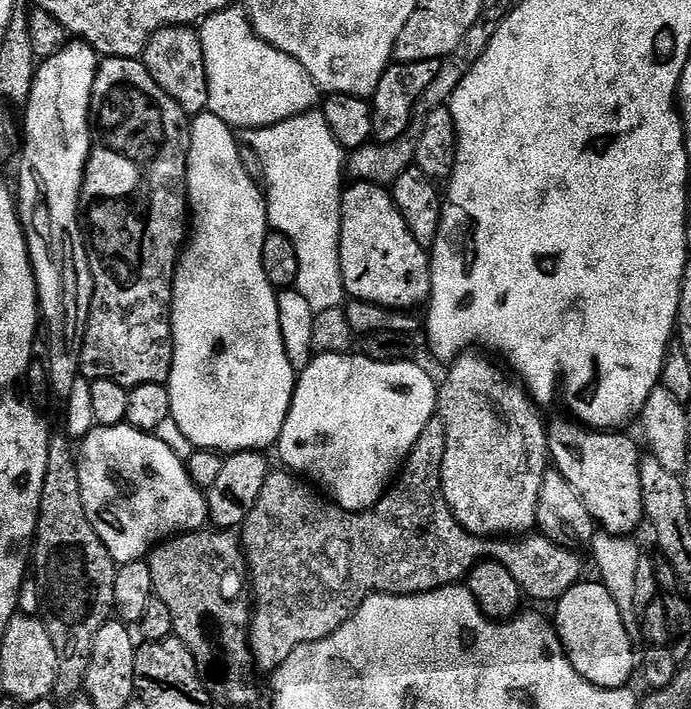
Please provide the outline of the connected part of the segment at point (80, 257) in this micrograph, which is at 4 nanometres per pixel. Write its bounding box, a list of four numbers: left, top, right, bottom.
[18,38,101,398]

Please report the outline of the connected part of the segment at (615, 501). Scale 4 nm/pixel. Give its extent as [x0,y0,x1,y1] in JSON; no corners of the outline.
[548,418,646,537]

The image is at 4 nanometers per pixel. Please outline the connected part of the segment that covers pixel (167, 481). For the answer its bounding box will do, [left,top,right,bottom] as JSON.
[79,422,209,565]

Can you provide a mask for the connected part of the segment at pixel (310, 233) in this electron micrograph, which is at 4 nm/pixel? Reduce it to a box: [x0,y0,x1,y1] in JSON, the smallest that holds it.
[238,111,346,312]

